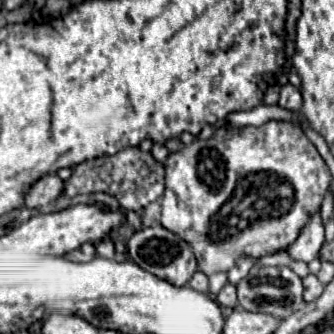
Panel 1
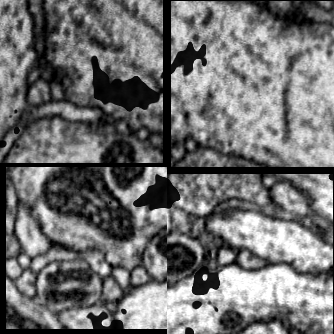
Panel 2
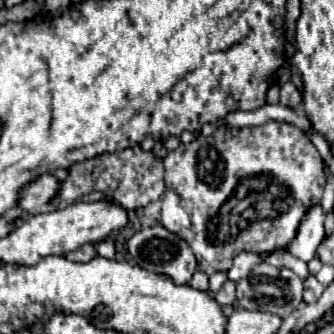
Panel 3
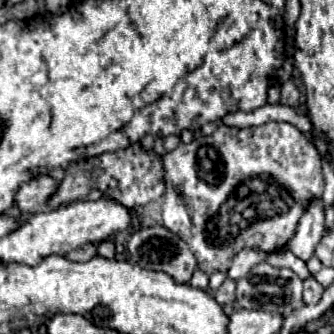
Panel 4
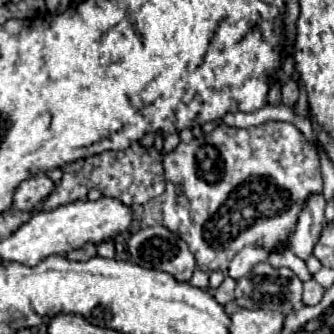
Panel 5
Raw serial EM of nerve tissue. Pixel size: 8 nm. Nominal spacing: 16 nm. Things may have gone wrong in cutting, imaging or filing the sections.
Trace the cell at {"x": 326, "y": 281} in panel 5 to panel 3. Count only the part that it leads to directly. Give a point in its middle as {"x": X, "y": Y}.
{"x": 327, "y": 275}

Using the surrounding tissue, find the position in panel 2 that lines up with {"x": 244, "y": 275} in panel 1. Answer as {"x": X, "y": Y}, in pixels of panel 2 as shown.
{"x": 94, "y": 270}

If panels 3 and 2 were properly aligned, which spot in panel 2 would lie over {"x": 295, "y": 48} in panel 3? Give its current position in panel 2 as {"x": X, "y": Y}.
{"x": 34, "y": 44}

